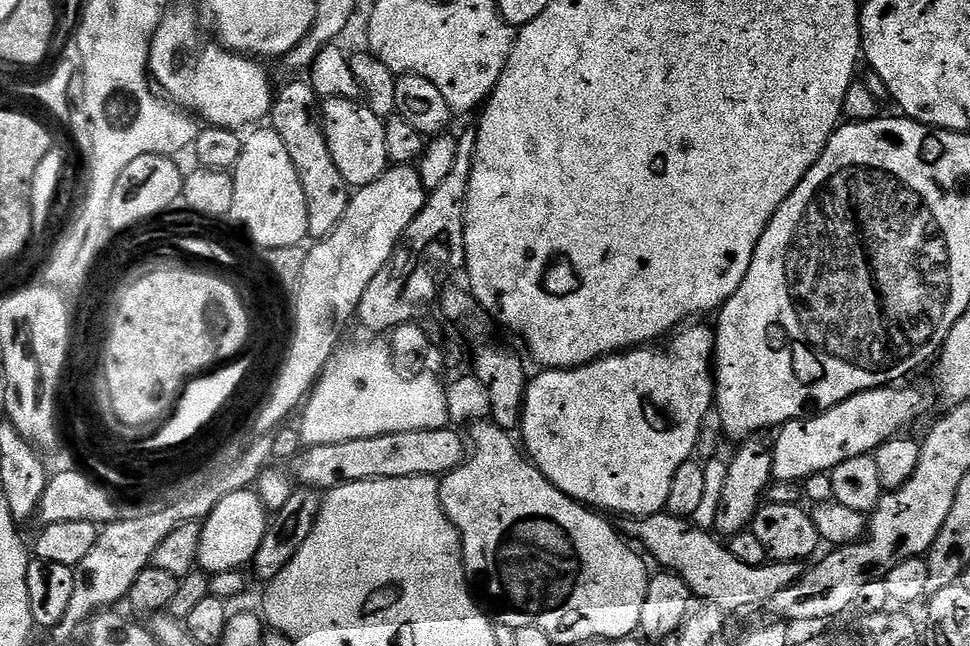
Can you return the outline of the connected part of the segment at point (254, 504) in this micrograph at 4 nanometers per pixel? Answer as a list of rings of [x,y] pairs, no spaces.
[[[251,487],[227,494],[200,524],[200,541],[196,555],[199,571],[205,574],[234,572],[251,565],[258,546],[262,546],[262,538],[266,538],[269,523],[270,514]]]

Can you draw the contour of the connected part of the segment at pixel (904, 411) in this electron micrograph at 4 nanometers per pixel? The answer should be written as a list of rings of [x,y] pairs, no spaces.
[[[889,386],[866,390],[862,394],[854,394],[846,398],[838,406],[825,412],[817,412],[802,420],[792,420],[779,429],[780,437],[774,440],[772,450],[772,475],[776,480],[791,480],[803,482],[819,472],[831,473],[842,462],[850,458],[858,458],[875,453],[876,447],[893,439],[901,433],[906,424],[918,417],[924,406],[924,400],[916,388],[900,388],[904,386]]]

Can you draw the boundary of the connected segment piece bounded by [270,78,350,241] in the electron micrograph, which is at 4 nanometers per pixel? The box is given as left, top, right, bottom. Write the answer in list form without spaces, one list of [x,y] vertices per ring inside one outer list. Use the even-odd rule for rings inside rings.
[[[300,78],[293,79],[296,80],[293,84],[288,84],[284,89],[277,91],[274,96],[274,103],[272,106],[272,111],[270,113],[270,127],[276,131],[278,138],[282,138],[282,143],[286,146],[286,151],[290,153],[290,159],[294,162],[294,170],[298,170],[298,178],[302,182],[302,190],[306,194],[306,210],[308,211],[308,235],[313,241],[323,240],[324,237],[328,236],[336,228],[336,223],[342,218],[342,214],[346,210],[350,199],[350,185],[345,182],[342,178],[342,174],[338,170],[338,166],[334,166],[334,158],[330,158],[330,150],[328,149],[328,143],[324,137],[324,121],[322,119],[322,104],[318,99],[316,92],[313,90],[311,83],[305,82],[304,84],[300,81]]]

